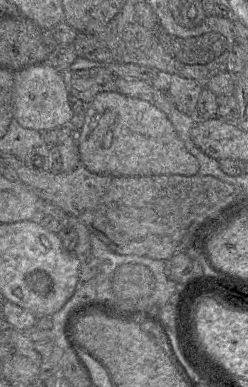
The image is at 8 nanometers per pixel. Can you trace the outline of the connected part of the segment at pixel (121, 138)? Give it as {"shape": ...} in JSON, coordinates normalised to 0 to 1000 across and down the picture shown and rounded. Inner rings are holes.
{"shape":[[[480,235],[395,240],[347,271],[339,315],[306,346],[323,421],[363,444],[460,455],[734,452],[798,447],[798,413],[758,393],[673,297],[613,266],[496,245]]]}

